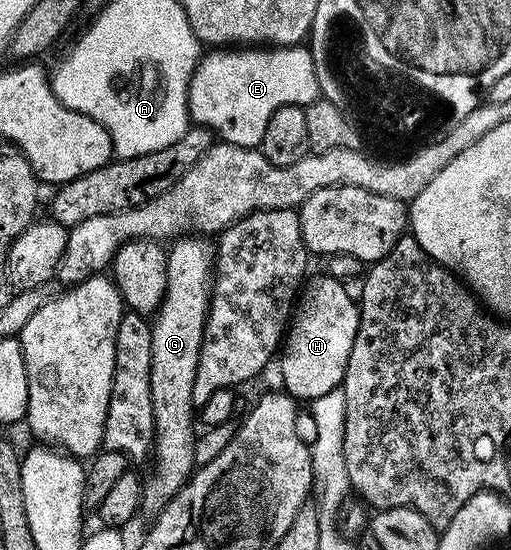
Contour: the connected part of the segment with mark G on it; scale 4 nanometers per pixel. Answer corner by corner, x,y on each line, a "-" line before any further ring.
178,237
169,244
168,254
166,256
166,292
162,298
162,303
152,319
150,333
152,335
152,369
150,370
150,392
152,393
152,417
154,418
154,441
152,444
152,456
154,455
154,468
150,471
150,476
145,476
142,485
142,507
148,509
151,507
154,513
157,513
170,502
170,498
180,490
181,487
190,480
190,476
196,470
196,464
193,457
193,449
196,438
194,431
194,419
196,423
196,399
194,403
194,382
198,379
198,358
202,355
202,338
208,334
206,326
206,315
210,311
210,293
212,290
212,264
216,254
211,240
206,237

